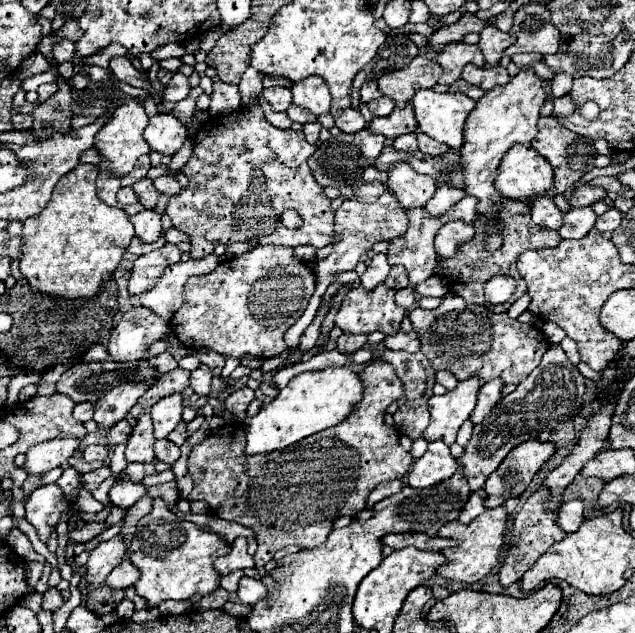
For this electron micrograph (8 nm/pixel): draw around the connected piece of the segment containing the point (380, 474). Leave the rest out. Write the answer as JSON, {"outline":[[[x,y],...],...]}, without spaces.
{"outline":[[[370,360],[358,376],[364,386],[362,400],[348,418],[336,428],[326,428],[320,436],[308,436],[308,440],[280,452],[248,458],[244,456],[242,422],[228,422],[190,452],[188,474],[194,480],[194,490],[188,500],[204,500],[216,516],[250,526],[260,546],[260,558],[254,558],[258,568],[284,546],[312,550],[324,544],[336,518],[364,510],[368,494],[380,482],[404,478],[410,472],[410,452],[400,446],[396,430],[384,424],[386,408],[404,396],[404,384],[382,360]]]}

